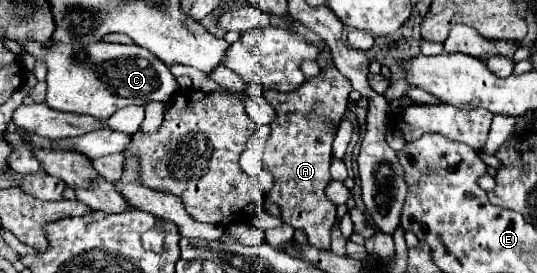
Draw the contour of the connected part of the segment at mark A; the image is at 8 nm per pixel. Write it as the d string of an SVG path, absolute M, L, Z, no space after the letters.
M332 64L322 68L318 76L306 78L306 82L292 92L264 90L266 100L276 110L264 150L264 166L274 174L270 200L280 206L282 220L292 228L302 228L308 234L308 242L320 250L330 250L330 230L336 220L336 204L324 194L326 184L332 180L328 172L334 140L332 126L336 126L346 112L350 90L350 80Z

